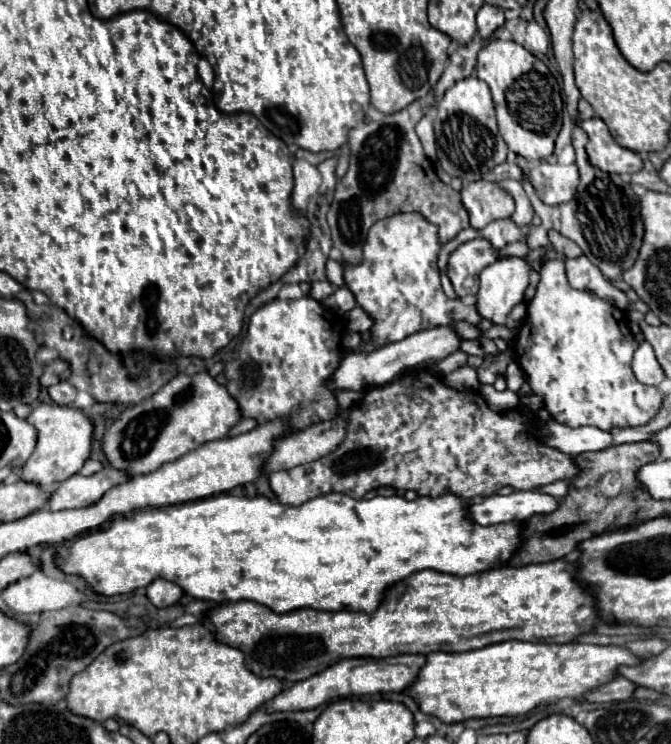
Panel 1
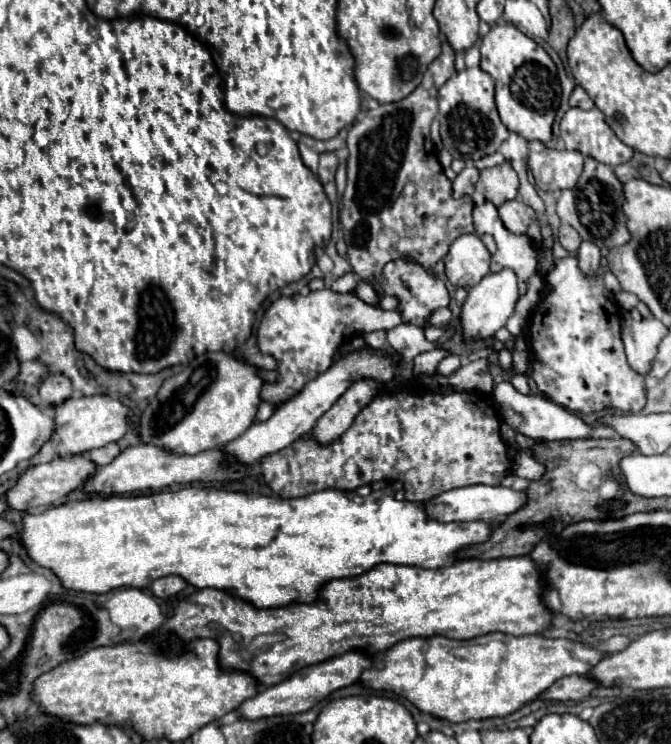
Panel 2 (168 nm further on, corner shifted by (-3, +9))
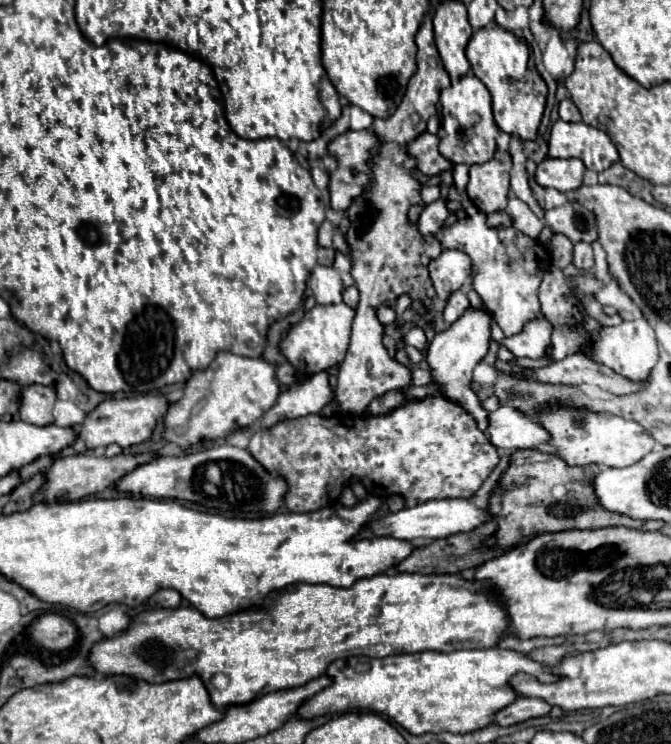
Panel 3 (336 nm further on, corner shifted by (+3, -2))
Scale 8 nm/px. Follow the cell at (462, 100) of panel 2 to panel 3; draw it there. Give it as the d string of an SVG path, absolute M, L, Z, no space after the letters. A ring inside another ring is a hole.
M462 76L440 92L440 154L456 164L484 164L496 152L496 138L500 130L492 118L492 102L488 88L476 76Z

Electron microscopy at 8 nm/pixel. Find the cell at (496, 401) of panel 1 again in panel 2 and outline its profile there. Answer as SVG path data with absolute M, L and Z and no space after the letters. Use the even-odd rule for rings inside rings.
M502 381L494 389L494 403L500 409L502 419L518 433L532 437L534 441L558 441L558 439L586 439L590 433L590 425L586 425L582 419L566 411L564 407L552 403L550 399L542 395L522 395L518 393L508 381Z

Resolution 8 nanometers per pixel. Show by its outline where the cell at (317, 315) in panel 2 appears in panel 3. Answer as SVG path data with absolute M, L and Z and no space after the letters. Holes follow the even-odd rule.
M316 304L312 310L308 310L302 320L298 320L294 326L288 328L288 332L282 336L278 348L284 354L284 358L296 368L296 376L300 380L306 380L322 370L328 370L332 366L338 366L350 344L350 330L352 330L354 310L350 306L342 304Z

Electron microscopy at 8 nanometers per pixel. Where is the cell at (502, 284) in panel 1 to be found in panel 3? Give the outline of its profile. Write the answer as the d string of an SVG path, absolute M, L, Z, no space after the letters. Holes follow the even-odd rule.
M470 306L448 330L436 334L426 350L426 362L430 364L434 382L438 382L446 388L444 396L448 400L460 404L462 408L466 408L474 416L474 420L478 422L478 428L484 434L488 432L488 412L484 410L480 398L472 392L470 382L472 382L474 366L486 356L488 346L492 342L492 336L490 336L492 324L494 324L494 314L488 308L472 308Z

